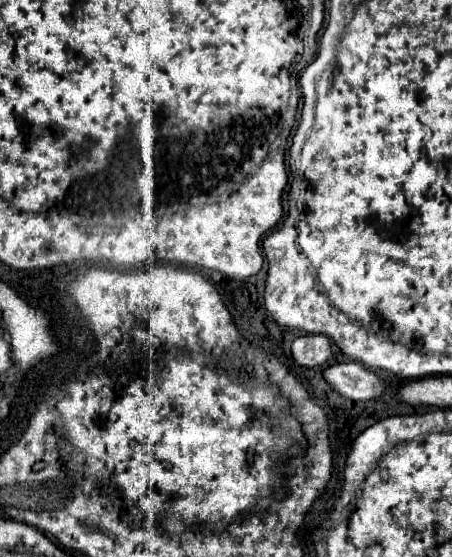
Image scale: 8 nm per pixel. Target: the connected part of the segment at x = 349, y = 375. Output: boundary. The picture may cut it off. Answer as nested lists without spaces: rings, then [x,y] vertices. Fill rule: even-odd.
[[[356,361],[332,365],[332,367],[324,369],[322,375],[336,393],[340,393],[352,401],[374,399],[374,397],[382,395],[382,389],[384,389],[382,381],[376,377],[376,373],[372,373],[370,369],[366,369],[364,365],[360,365]]]

